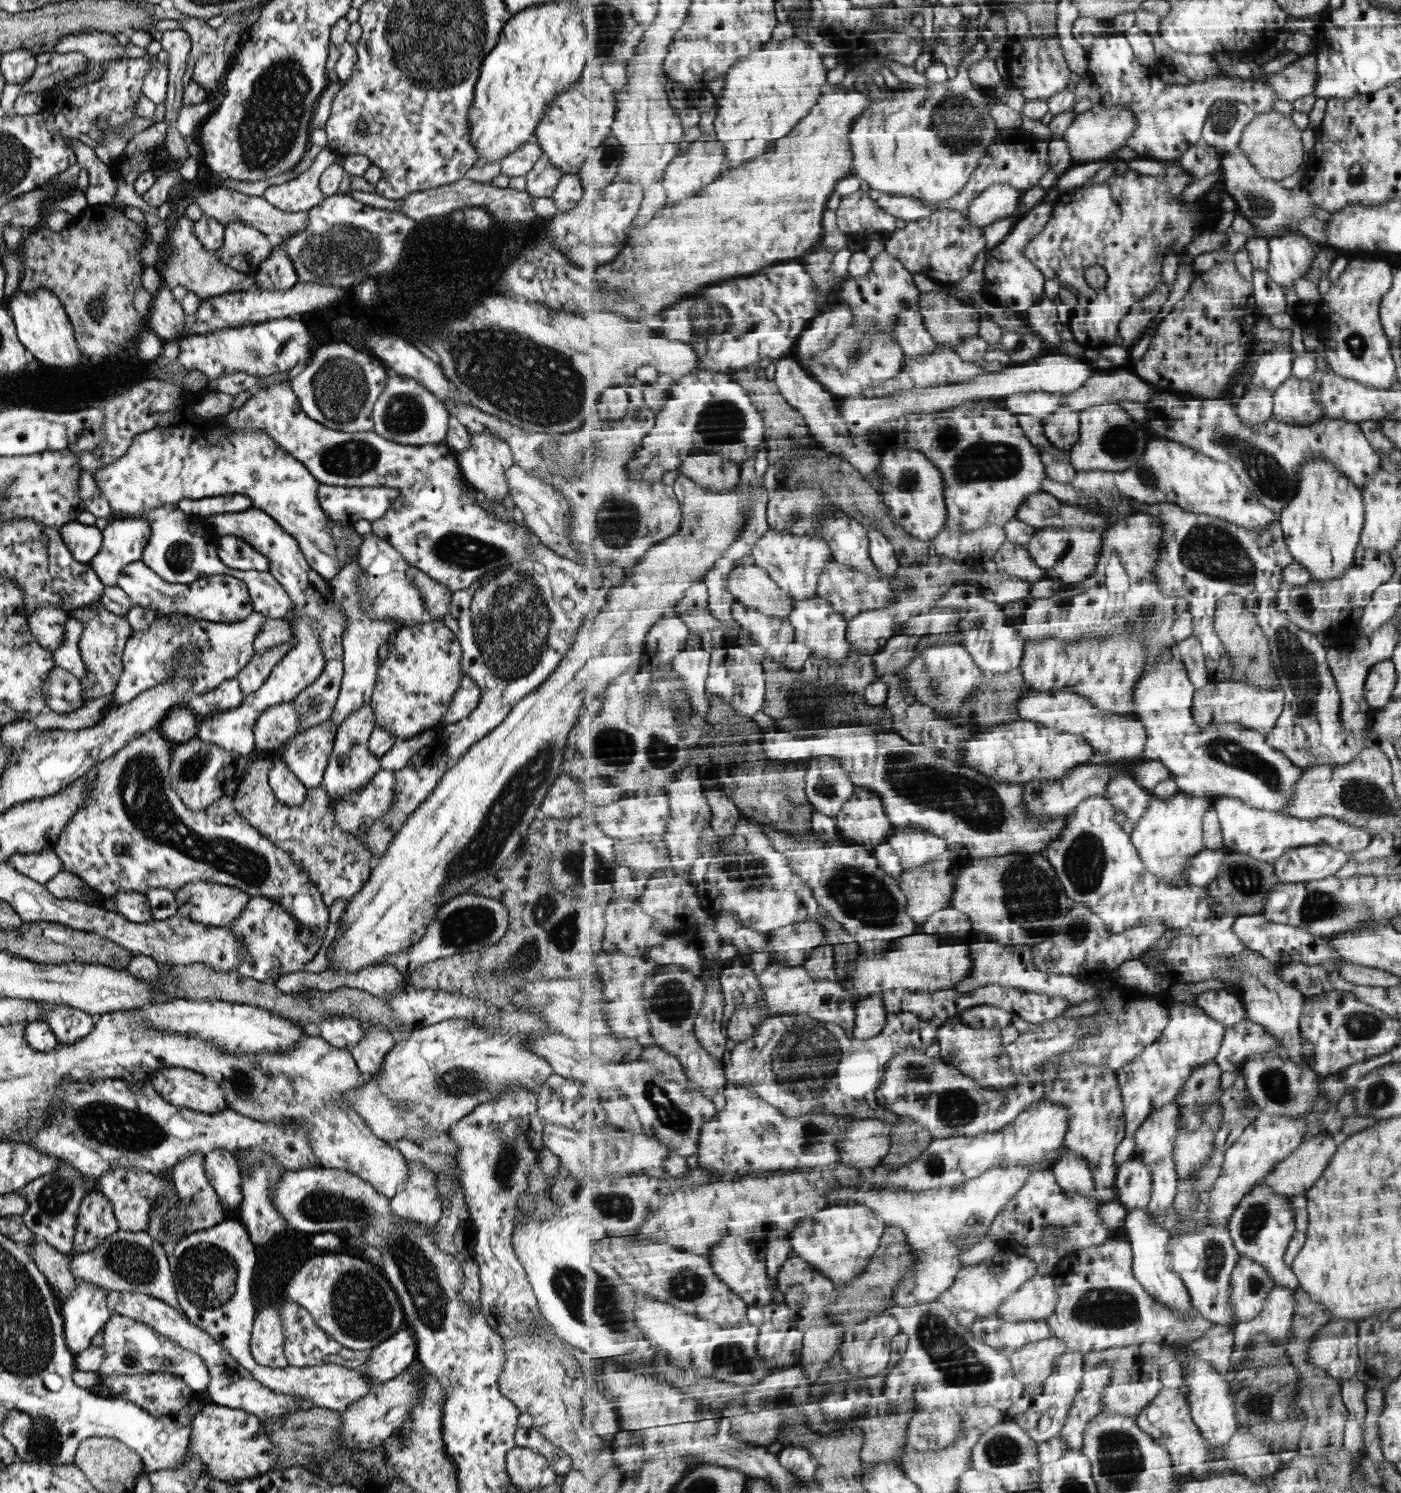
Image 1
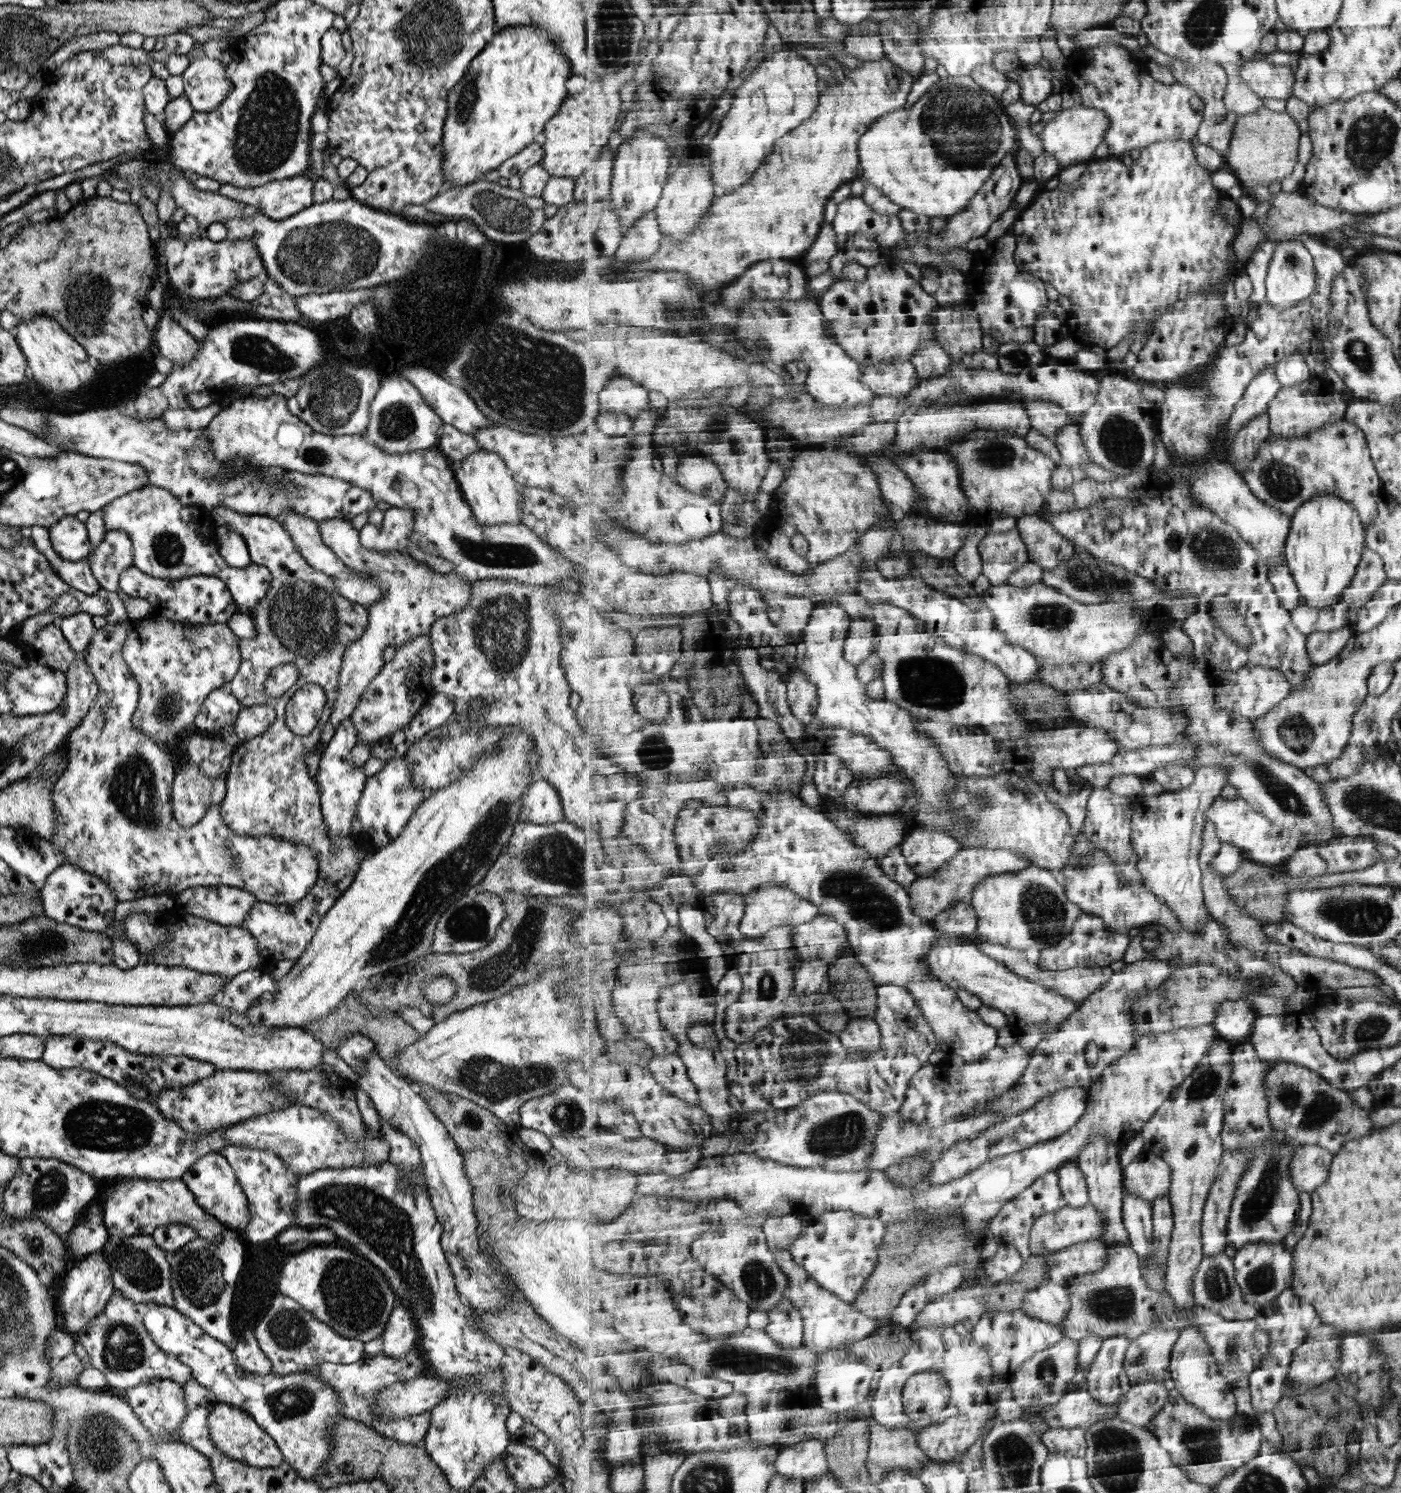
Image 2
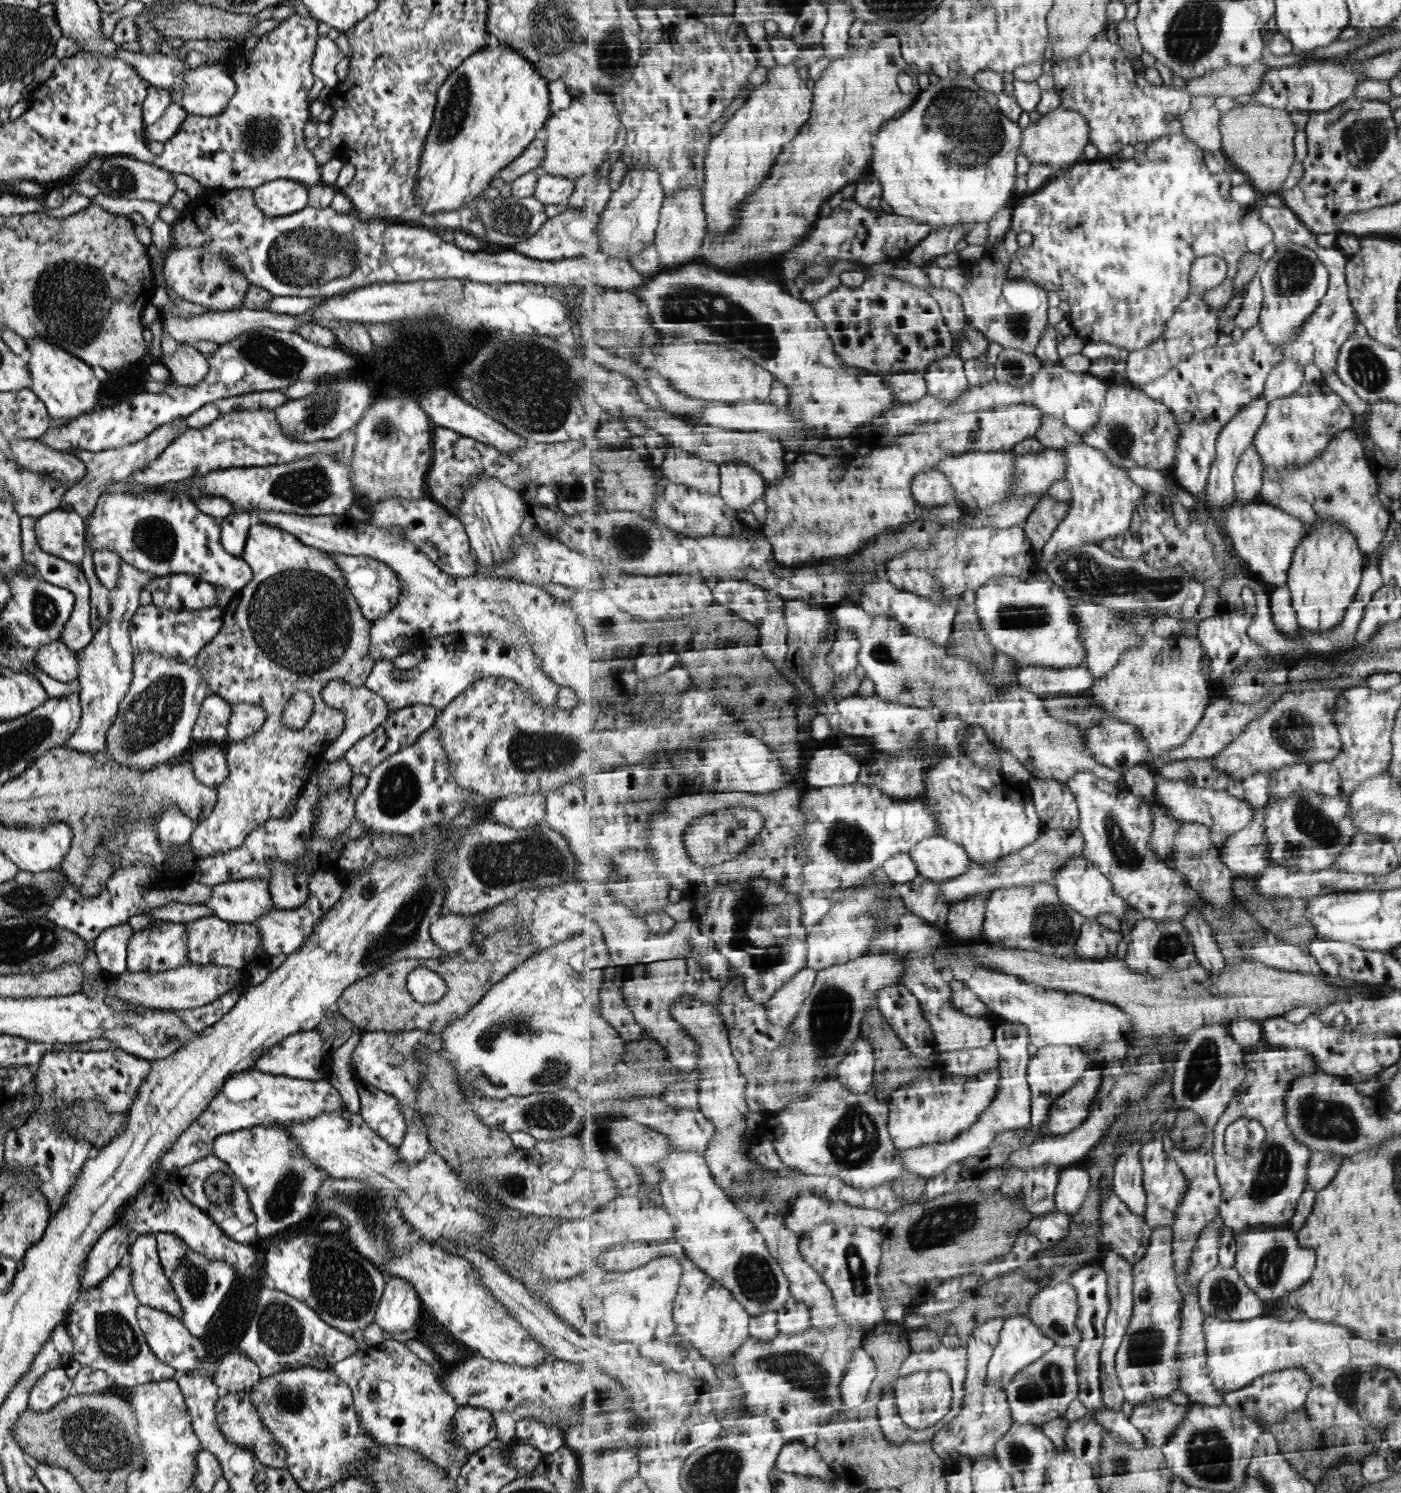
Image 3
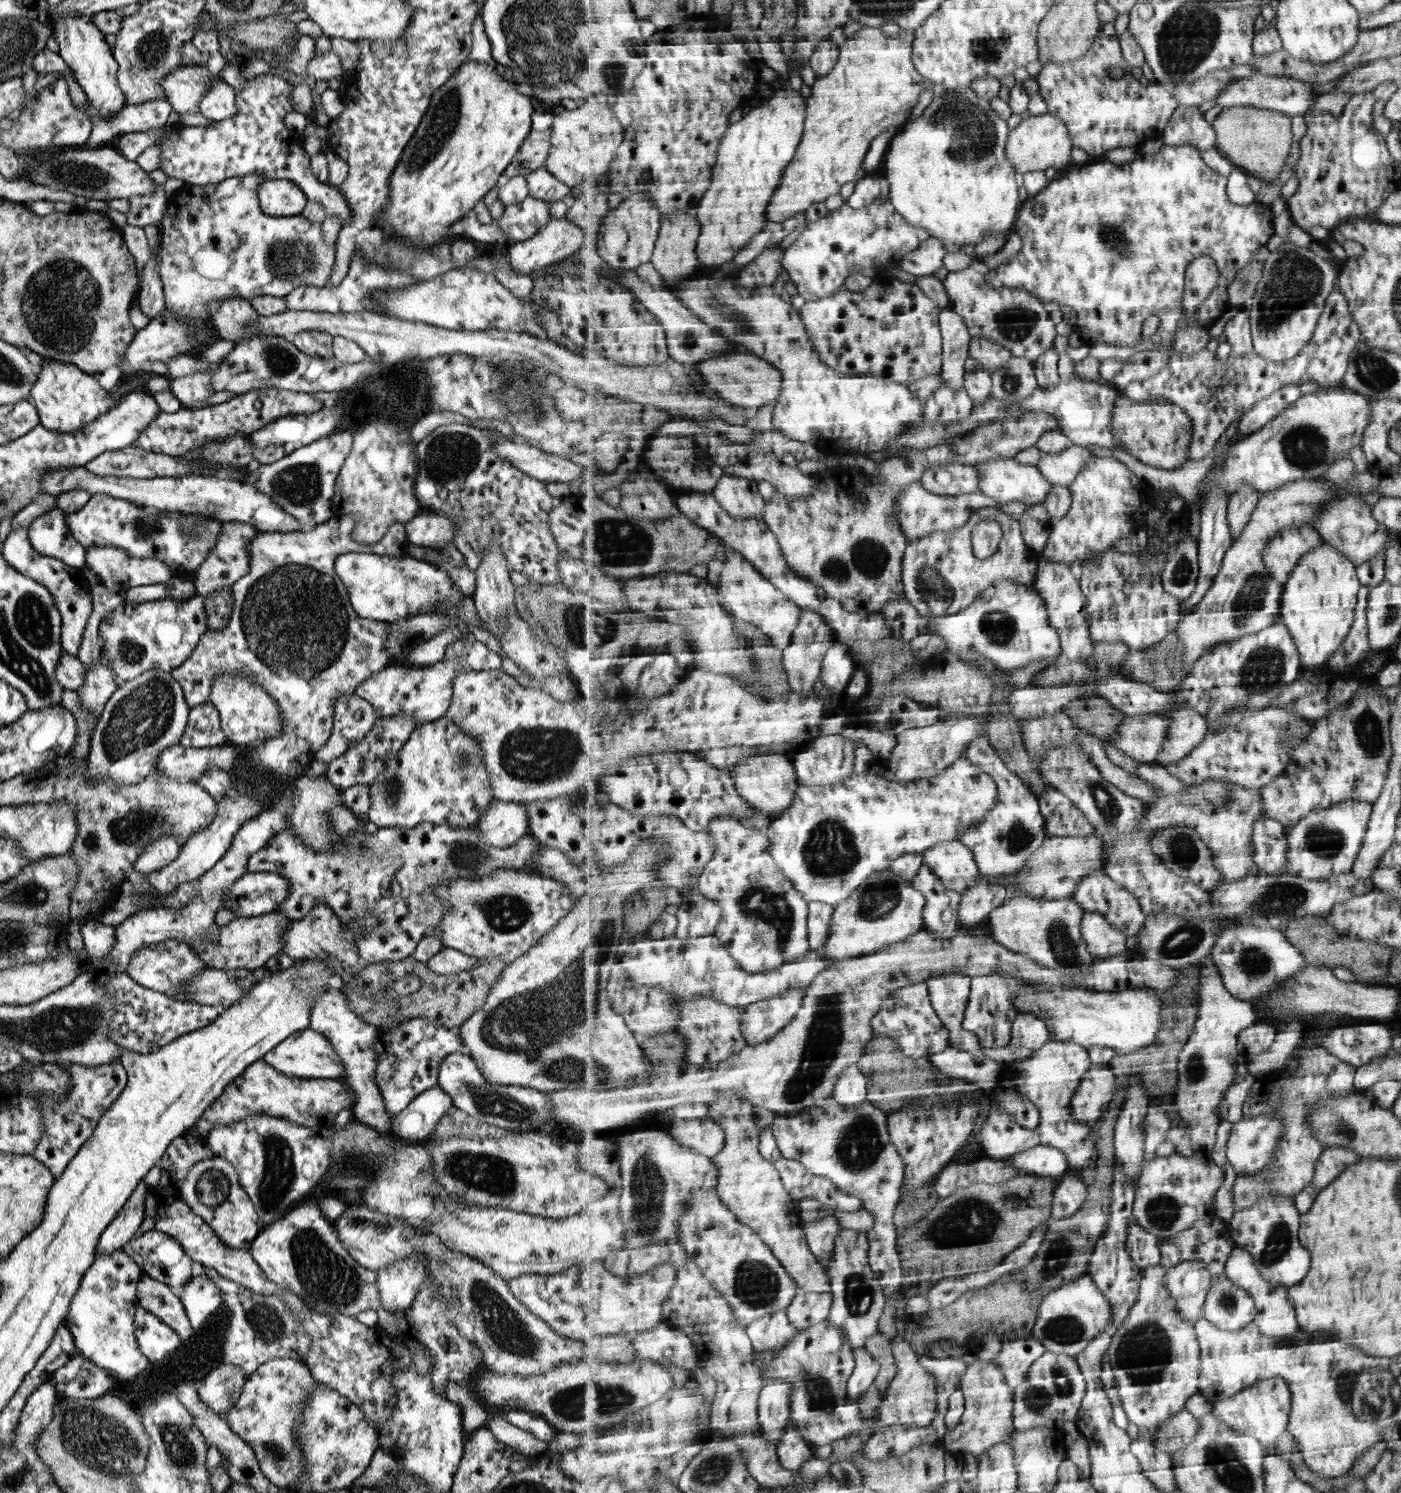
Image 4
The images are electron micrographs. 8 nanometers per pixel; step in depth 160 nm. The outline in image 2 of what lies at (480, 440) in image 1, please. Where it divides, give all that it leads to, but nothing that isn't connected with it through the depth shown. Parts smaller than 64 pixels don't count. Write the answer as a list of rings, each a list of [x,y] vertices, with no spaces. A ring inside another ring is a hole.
[[[479,448],[474,454],[465,457],[457,468],[453,469],[453,473],[458,487],[461,488],[463,501],[469,505],[473,519],[479,524],[494,526],[521,522],[523,486],[513,480],[511,473],[496,452]]]

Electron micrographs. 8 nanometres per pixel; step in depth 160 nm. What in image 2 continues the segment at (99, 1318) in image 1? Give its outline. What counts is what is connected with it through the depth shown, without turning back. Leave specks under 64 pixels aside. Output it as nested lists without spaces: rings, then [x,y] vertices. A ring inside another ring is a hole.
[[[97,1252],[82,1257],[76,1266],[65,1272],[55,1302],[63,1312],[65,1332],[68,1332],[71,1338],[75,1339],[77,1332],[85,1328],[85,1324],[91,1320],[91,1317],[103,1310],[106,1300],[113,1294],[110,1267],[111,1264],[104,1259],[101,1252]]]

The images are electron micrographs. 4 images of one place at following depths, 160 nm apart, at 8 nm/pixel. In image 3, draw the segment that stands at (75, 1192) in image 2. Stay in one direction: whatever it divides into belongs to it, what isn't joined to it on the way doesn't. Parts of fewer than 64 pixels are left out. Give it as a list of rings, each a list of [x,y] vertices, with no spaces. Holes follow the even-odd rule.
[[[49,1047],[39,1059],[38,1064],[33,1067],[34,1082],[36,1083],[34,1100],[38,1100],[38,1103],[25,1124],[19,1124],[15,1130],[5,1133],[3,1161],[10,1168],[10,1171],[27,1169],[37,1175],[39,1192],[42,1192],[46,1198],[51,1215],[60,1207],[62,1198],[74,1183],[83,1163],[93,1152],[92,1146],[87,1141],[74,1139],[69,1133],[55,1128],[53,1118],[56,1118],[64,1108],[68,1108],[68,1104],[82,1102],[82,1100],[89,1100],[90,1098],[102,1102],[107,1112],[124,1112],[135,1098],[139,1085],[145,1078],[149,1067],[147,1060],[137,1058],[117,1048],[111,1050],[66,1049],[54,1053]]]

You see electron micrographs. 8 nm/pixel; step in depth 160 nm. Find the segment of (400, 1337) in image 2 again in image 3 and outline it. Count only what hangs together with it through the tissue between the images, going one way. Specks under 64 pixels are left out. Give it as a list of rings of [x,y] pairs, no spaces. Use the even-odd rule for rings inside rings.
[[[385,1278],[385,1284],[377,1308],[375,1308],[374,1323],[389,1336],[389,1339],[395,1333],[403,1333],[407,1329],[411,1329],[412,1326],[417,1326],[421,1311],[418,1294],[410,1282],[399,1278]]]

